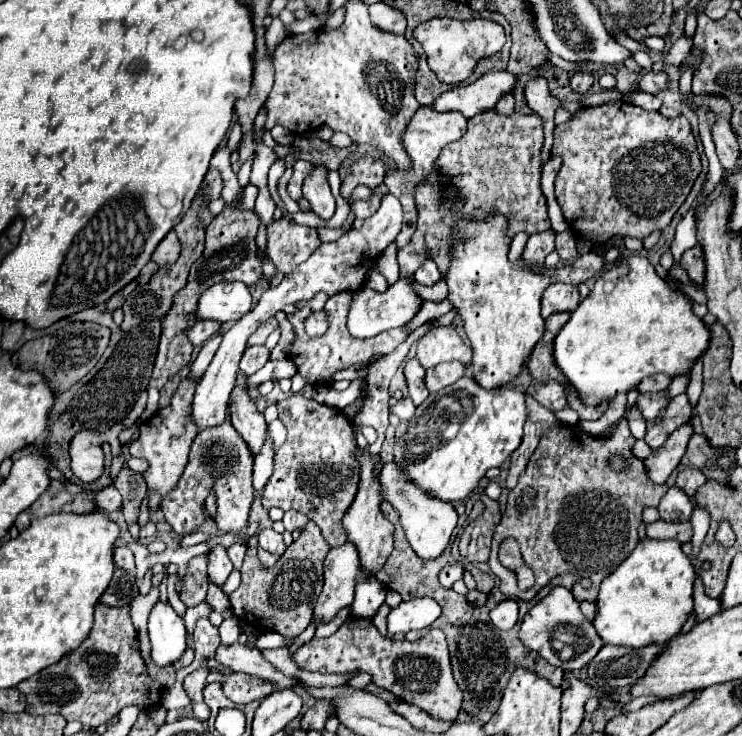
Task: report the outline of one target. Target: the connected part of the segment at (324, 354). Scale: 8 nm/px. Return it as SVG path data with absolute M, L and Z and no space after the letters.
M341 292L336 294L326 302L324 310L328 316L329 326L327 332L321 336L321 338L311 338L305 334L305 328L303 328L303 320L312 313L310 308L299 308L295 314L289 314L287 320L293 324L293 330L295 330L295 340L293 340L293 346L291 346L291 352L289 352L289 360L295 364L297 372L305 378L309 378L311 382L325 382L325 378L333 376L335 372L351 366L351 364L357 364L357 362L367 362L373 354L389 354L393 352L401 342L407 340L407 336L417 330L419 326L423 326L425 322L429 320L435 320L443 314L447 314L453 306L449 306L449 300L443 300L439 304L435 302L423 302L421 306L421 312L405 326L405 328L393 328L389 332L381 332L372 338L367 340L359 340L359 338L353 338L347 330L347 312L349 312L349 306L351 306L352 292Z

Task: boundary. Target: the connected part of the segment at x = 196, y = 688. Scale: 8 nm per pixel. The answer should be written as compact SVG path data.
M199 668L199 670L191 672L183 682L183 688L185 688L187 696L191 698L191 702L201 702L201 692L203 692L203 686L205 686L205 678L199 676L199 674L209 674L209 670Z

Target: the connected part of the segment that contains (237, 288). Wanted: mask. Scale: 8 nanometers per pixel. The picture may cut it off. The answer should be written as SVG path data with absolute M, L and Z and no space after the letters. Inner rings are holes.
M217 282L207 288L197 302L197 320L237 322L251 308L251 294L241 282Z

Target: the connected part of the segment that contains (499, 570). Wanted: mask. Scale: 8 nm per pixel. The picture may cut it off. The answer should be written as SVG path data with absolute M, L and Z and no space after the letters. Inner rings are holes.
M623 416L611 436L591 436L577 424L563 424L561 428L547 430L541 438L537 452L531 456L519 482L509 490L507 510L493 534L491 556L487 560L491 572L501 580L501 594L507 598L531 600L551 578L571 572L589 578L593 586L585 590L579 582L573 586L573 594L579 602L595 602L599 584L609 576L637 546L637 526L641 524L641 512L647 506L657 506L667 492L667 484L653 484L647 478L643 460L637 460L629 448L635 438L629 432L627 418ZM619 454L625 460L623 470L613 470L609 458ZM527 486L537 490L537 498L525 498L529 510L517 514L515 500ZM505 536L513 536L521 546L525 564L535 574L535 586L527 592L517 588L517 576L513 570L503 568L497 558L497 548Z

